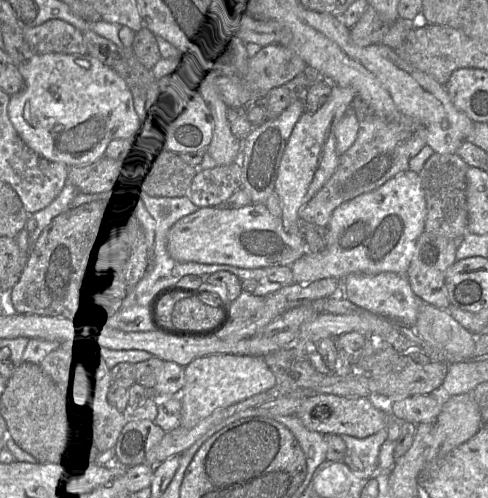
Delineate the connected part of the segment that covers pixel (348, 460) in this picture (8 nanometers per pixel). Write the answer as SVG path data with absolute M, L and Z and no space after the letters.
M385 429L363 439L349 435L342 435L341 438L346 446L343 463L357 477L368 480L381 470L378 456L381 445L388 439Z

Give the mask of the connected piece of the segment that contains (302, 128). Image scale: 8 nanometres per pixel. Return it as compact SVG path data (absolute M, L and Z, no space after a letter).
M333 85L325 103L315 112L304 111L293 127L285 146L277 172L275 193L282 209L282 221L286 231L302 234L301 209L333 175L339 164L334 129L348 109L352 109L355 91L350 87Z

